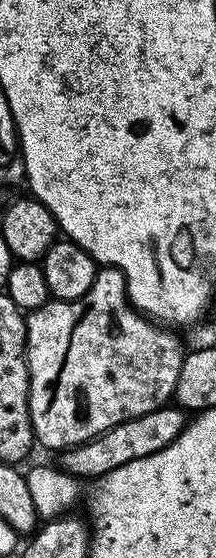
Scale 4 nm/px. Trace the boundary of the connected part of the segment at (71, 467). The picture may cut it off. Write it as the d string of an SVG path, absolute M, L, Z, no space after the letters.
M166 406L151 410L151 414L143 414L139 418L131 418L113 426L103 434L83 442L77 448L67 448L60 453L60 467L78 481L96 482L102 476L111 474L111 470L119 470L119 466L127 466L127 462L135 462L135 458L147 458L147 454L156 454L163 446L171 446L175 438L185 429L187 413L176 406Z

